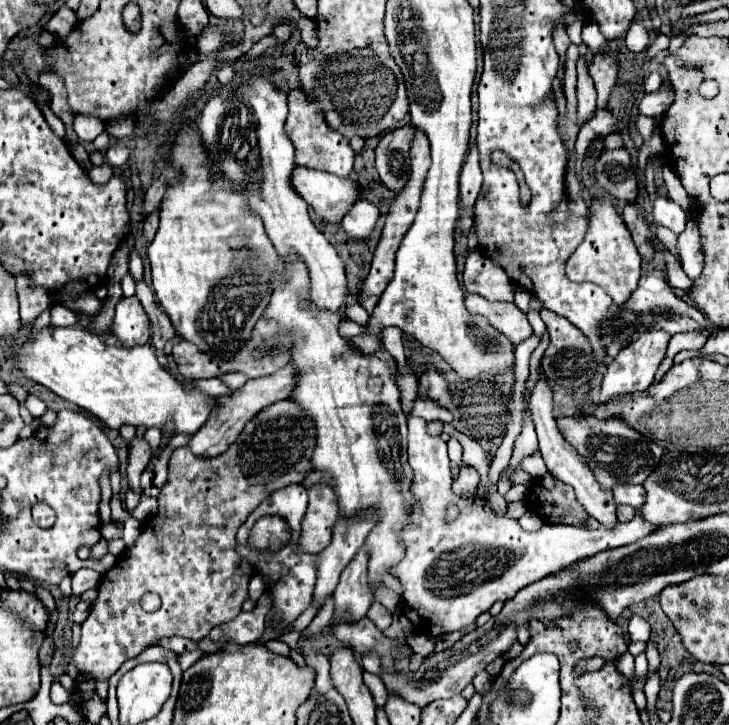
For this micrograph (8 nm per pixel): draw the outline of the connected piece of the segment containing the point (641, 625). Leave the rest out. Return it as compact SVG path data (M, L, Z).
M632 615L630 627L628 627L628 637L630 637L630 641L648 641L650 639L650 625L642 617Z

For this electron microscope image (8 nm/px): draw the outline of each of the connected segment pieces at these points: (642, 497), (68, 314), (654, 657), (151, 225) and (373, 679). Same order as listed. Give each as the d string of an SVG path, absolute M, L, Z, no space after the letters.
M614 485L614 499L616 503L632 505L634 509L642 507L642 501L646 501L646 493L642 485Z
M52 307L52 325L70 327L76 323L76 315L68 307Z
M648 643L646 653L648 653L648 675L650 675L652 671L658 671L660 657L658 657L658 651L656 651L656 645L654 643Z
M154 211L146 221L144 221L144 237L146 241L152 241L152 237L156 235L158 229L158 211Z
M365 671L363 681L370 689L377 708L383 708L387 702L388 694L382 680L377 675Z

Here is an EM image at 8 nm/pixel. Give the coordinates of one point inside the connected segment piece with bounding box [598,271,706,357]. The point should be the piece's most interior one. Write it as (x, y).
(652, 306)

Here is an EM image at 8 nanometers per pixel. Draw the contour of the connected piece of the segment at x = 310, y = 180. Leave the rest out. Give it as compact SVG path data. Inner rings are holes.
M294 167L290 181L294 191L324 219L340 223L356 201L356 185L348 177L334 177L326 171Z

